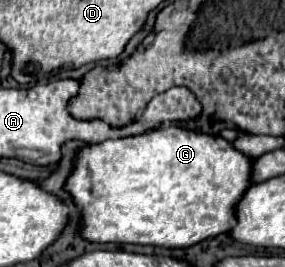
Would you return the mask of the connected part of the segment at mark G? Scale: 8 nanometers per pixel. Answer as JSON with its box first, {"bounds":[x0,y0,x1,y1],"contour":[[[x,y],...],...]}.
{"bounds":[66,126,254,248],"contour":[[[162,126],[154,132],[140,134],[140,136],[128,136],[128,138],[118,138],[118,140],[106,140],[102,144],[92,144],[80,150],[78,160],[76,160],[76,170],[68,178],[66,190],[74,196],[76,204],[82,208],[82,236],[92,242],[120,242],[120,244],[152,244],[152,246],[166,246],[166,248],[188,248],[194,246],[202,240],[208,240],[212,236],[230,232],[236,224],[236,210],[246,194],[246,190],[252,186],[252,170],[254,170],[254,158],[246,156],[238,148],[232,146],[232,142],[224,140],[222,136],[210,136],[210,134],[200,134],[182,126]]]}

